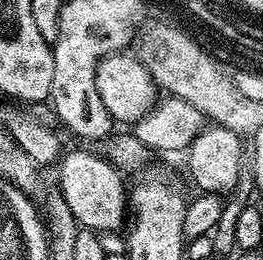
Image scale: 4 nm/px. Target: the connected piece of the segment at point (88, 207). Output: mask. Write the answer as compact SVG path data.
M73 149L62 156L56 166L59 191L71 207L78 226L101 235L113 233L127 221L127 185L121 182L122 174L104 156L96 157L85 149Z

